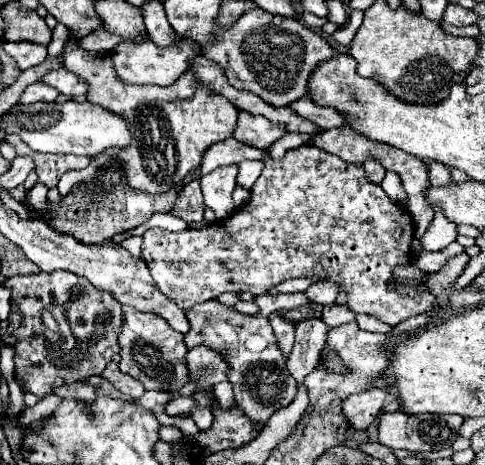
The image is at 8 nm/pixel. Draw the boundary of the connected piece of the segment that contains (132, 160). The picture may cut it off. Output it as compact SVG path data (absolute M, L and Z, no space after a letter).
M72 29L68 31L70 35L64 43L64 67L72 69L72 73L78 73L80 77L86 77L88 85L92 85L88 93L90 103L120 115L130 129L130 145L118 149L116 153L116 159L124 163L128 187L152 195L166 193L202 163L204 153L214 143L232 137L238 117L236 107L226 97L212 93L192 71L182 73L170 87L124 83L116 75L108 51L86 53L80 47L82 37L78 37Z

